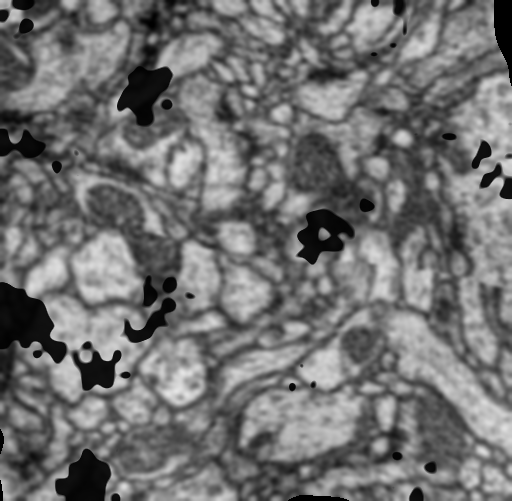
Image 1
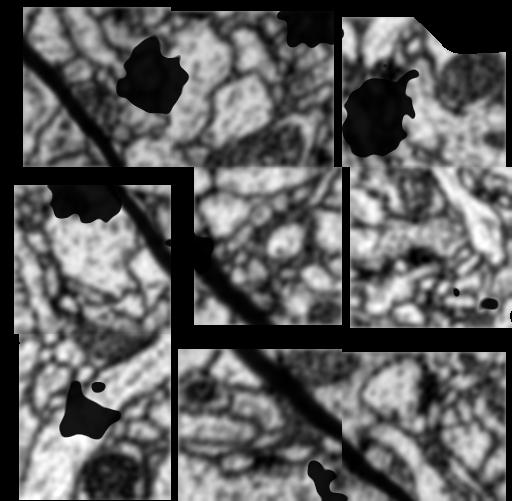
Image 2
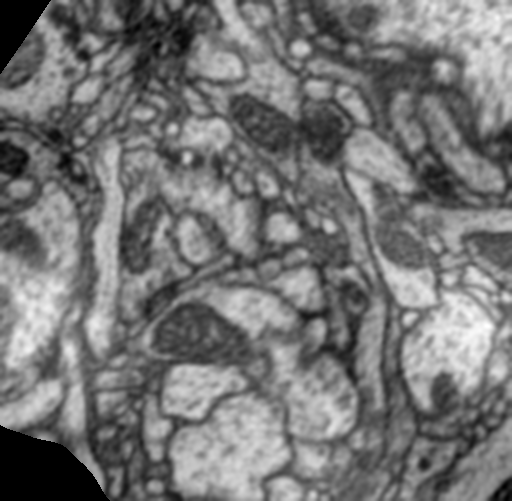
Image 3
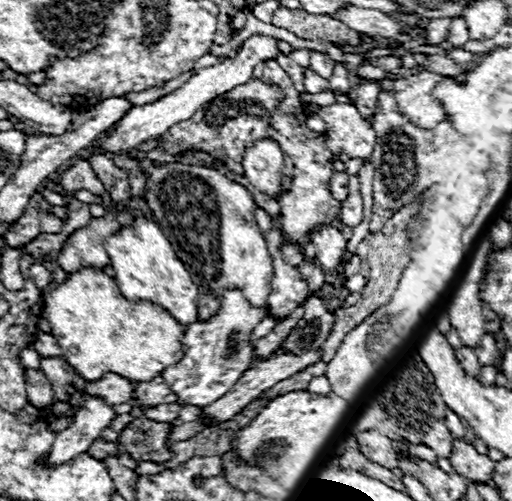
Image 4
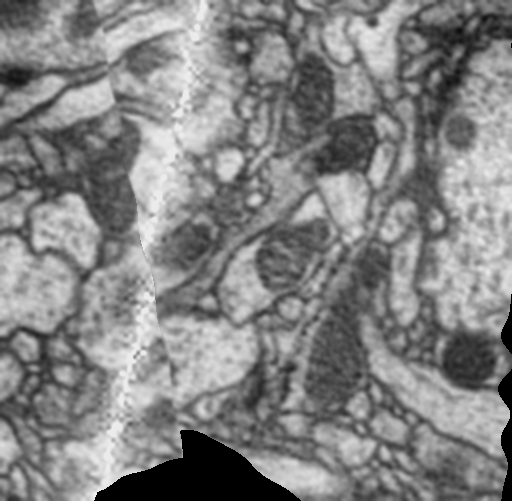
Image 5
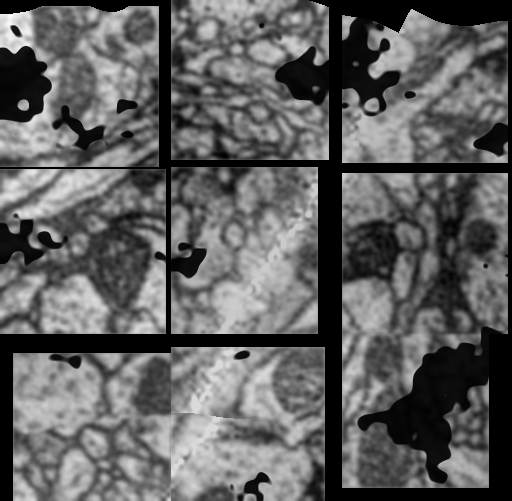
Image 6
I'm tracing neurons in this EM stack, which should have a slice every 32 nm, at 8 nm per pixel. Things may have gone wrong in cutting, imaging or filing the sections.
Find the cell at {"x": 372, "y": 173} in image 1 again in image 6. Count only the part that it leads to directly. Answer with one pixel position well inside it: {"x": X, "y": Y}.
{"x": 411, "y": 237}

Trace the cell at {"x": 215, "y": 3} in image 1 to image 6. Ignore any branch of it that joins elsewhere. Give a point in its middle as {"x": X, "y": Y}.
{"x": 264, "y": 51}

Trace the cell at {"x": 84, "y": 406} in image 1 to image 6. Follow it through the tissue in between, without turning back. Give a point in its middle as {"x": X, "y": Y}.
{"x": 97, "y": 442}

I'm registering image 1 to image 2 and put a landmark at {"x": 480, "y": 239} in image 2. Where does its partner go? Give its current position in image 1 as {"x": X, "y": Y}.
{"x": 195, "y": 59}

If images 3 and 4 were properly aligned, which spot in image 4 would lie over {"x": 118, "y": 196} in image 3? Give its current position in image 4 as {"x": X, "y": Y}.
{"x": 242, "y": 73}

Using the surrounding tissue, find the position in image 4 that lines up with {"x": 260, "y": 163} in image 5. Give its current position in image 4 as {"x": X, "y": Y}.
{"x": 358, "y": 244}

